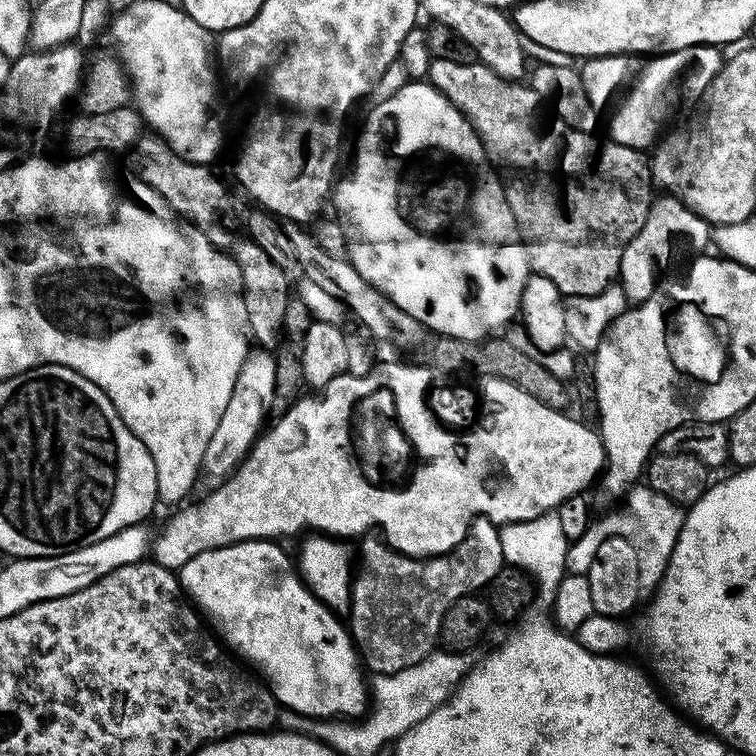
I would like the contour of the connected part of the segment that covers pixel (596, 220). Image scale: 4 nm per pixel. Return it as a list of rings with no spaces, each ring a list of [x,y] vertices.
[[[432,59],[426,80],[462,115],[468,113],[468,108],[472,110],[474,104],[488,104],[482,106],[482,112],[476,112],[478,116],[469,118],[473,131],[510,167],[517,168],[520,172],[532,172],[533,178],[536,179],[536,185],[532,188],[532,201],[524,212],[525,218],[528,219],[526,236],[530,241],[531,267],[537,273],[550,278],[558,286],[560,295],[565,298],[589,298],[606,290],[619,277],[623,251],[642,230],[658,196],[655,186],[652,185],[652,168],[644,157],[647,155],[625,144],[618,144],[611,138],[596,140],[597,137],[594,137],[593,133],[574,130],[566,122],[556,119],[549,109],[547,112],[540,96],[527,83],[502,78],[485,64],[463,64]]]

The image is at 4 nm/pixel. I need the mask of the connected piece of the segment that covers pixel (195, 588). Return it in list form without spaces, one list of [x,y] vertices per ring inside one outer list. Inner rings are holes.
[[[257,538],[254,540],[242,540],[238,544],[228,544],[225,548],[206,550],[202,554],[190,558],[190,562],[186,562],[178,569],[178,579],[185,593],[191,597],[194,601],[195,607],[199,609],[205,617],[207,617],[210,624],[210,619],[212,619],[213,625],[211,624],[211,627],[218,633],[219,639],[223,641],[223,643],[227,645],[227,647],[231,649],[237,657],[239,657],[238,655],[245,656],[245,658],[253,664],[251,667],[255,669],[255,671],[259,673],[265,681],[267,681],[272,689],[273,696],[276,697],[277,705],[284,707],[285,704],[290,711],[301,712],[304,716],[336,716],[332,718],[363,717],[370,704],[370,688],[366,683],[366,680],[363,680],[363,678],[360,677],[362,660],[358,655],[358,649],[352,639],[351,631],[346,627],[345,621],[344,624],[340,621],[343,619],[341,619],[337,613],[333,612],[331,608],[325,606],[323,602],[320,601],[319,598],[310,591],[310,589],[308,589],[308,586],[304,583],[299,571],[294,567],[293,561],[291,564],[291,562],[288,561],[287,554],[284,553],[276,544],[279,543],[273,542],[268,538]]]

